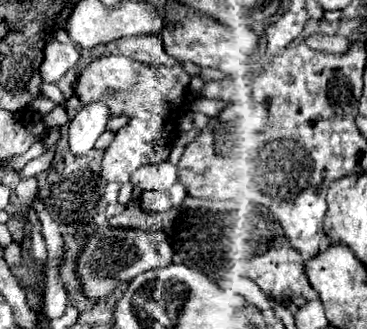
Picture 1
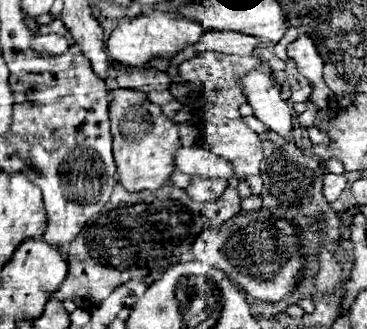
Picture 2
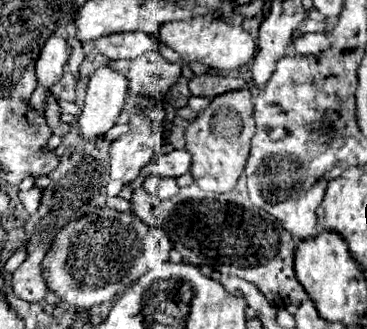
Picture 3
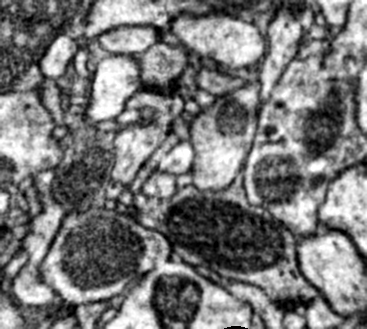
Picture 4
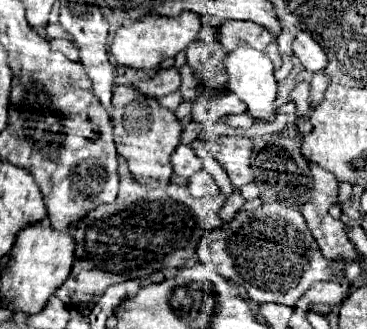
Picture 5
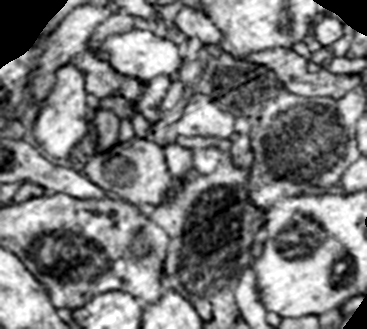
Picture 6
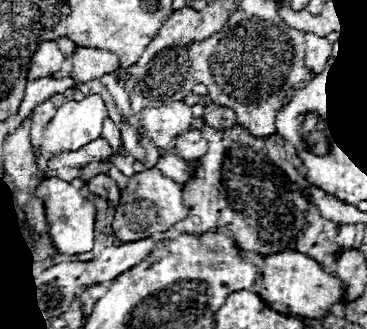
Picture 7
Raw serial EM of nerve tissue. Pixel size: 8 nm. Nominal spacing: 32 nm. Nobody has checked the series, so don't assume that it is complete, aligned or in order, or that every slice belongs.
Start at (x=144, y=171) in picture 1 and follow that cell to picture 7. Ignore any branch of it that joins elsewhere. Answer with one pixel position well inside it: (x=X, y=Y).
(x=178, y=169)

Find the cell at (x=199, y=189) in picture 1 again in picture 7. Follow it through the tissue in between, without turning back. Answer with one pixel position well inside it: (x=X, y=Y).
(x=157, y=196)

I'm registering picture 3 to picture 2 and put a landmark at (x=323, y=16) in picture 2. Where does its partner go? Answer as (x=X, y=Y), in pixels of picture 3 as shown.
(x=32, y=15)

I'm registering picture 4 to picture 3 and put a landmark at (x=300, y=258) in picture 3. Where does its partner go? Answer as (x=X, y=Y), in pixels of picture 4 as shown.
(x=307, y=258)

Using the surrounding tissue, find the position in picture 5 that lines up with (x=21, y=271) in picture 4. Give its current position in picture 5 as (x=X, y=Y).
(x=342, y=268)

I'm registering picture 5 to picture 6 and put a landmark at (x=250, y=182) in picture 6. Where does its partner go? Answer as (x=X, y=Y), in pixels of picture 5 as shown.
(x=210, y=234)

